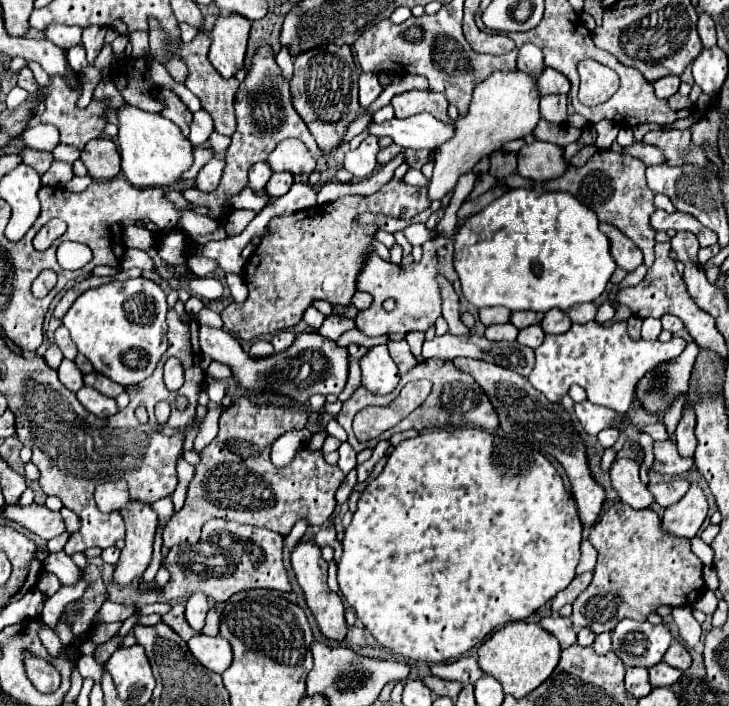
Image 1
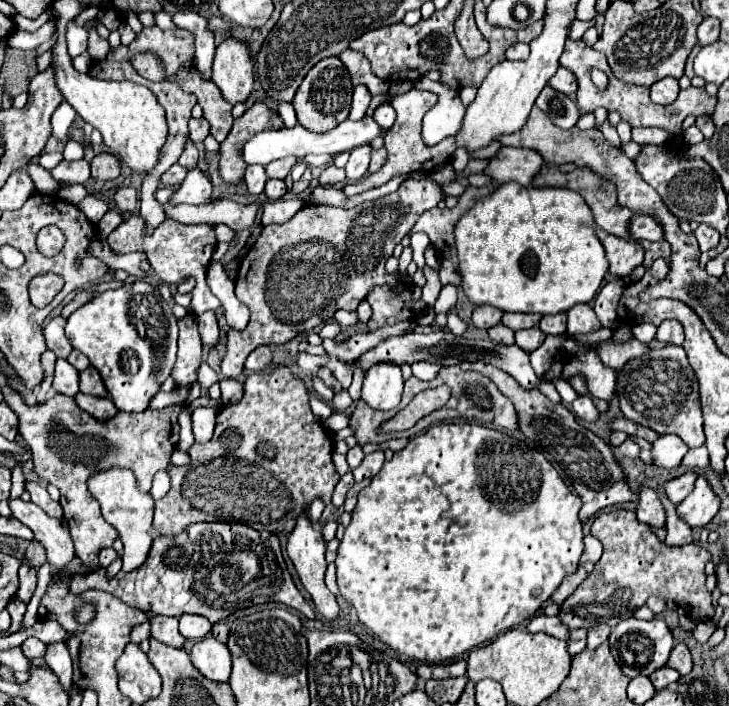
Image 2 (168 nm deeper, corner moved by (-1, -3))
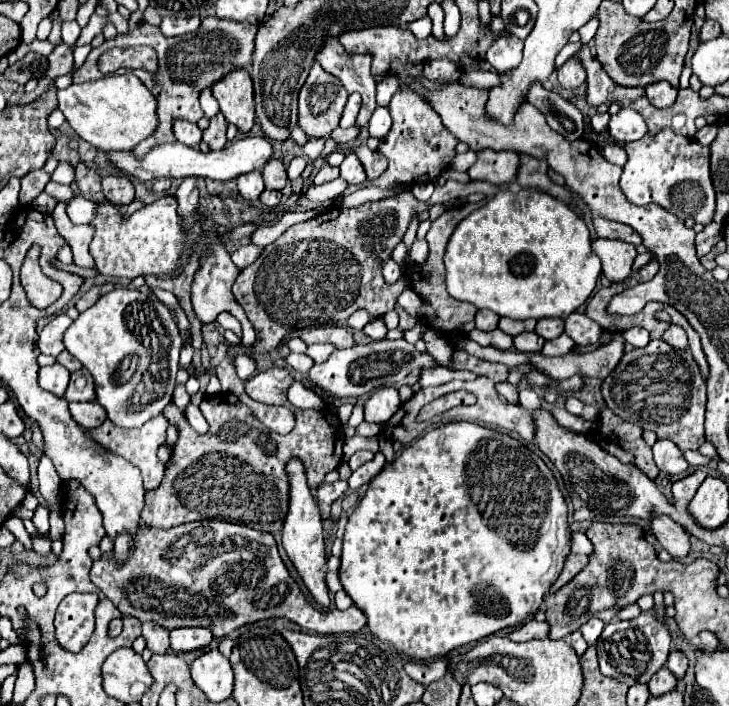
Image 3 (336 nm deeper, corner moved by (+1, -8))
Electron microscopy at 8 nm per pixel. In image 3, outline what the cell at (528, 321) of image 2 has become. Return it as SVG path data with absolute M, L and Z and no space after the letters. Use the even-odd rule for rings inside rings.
M501 318L499 320L499 328L509 334L509 336L517 336L521 332L527 332L527 330L533 330L535 328L535 322L537 320L511 320L511 318Z

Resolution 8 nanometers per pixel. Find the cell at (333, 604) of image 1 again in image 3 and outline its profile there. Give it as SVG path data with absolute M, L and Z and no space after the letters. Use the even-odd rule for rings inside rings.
M291 458L285 466L285 470L287 470L287 476L289 476L289 510L287 510L289 516L285 516L283 530L281 530L283 548L285 548L287 556L291 558L293 566L297 568L299 576L303 578L305 586L313 594L313 598L323 608L327 608L329 606L329 592L327 592L327 586L325 586L325 574L327 574L325 562L327 562L327 558L325 558L325 530L323 530L321 512L319 512L315 496L311 494L311 490L307 486L303 462L299 458Z

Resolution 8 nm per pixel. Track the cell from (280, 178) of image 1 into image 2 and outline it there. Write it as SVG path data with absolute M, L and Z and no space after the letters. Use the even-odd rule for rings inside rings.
M269 179L263 193L265 193L271 201L275 201L275 199L281 199L281 197L287 193L287 189L285 189L285 183L283 183L281 179Z

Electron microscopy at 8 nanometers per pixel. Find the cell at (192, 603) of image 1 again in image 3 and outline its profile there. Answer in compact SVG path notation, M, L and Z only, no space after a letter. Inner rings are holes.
M177 628L171 632L171 650L191 652L209 646L213 634L207 628Z

